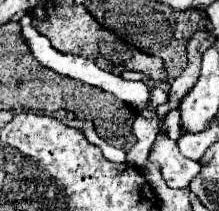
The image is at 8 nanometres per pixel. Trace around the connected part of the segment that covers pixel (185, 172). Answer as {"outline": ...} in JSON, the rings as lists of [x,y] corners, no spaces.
{"outline":[[[158,134],[156,142],[152,144],[150,162],[156,162],[160,166],[162,178],[170,188],[186,188],[190,180],[202,170],[200,162],[188,160],[178,152],[178,146],[174,140],[170,140],[164,134]]]}

